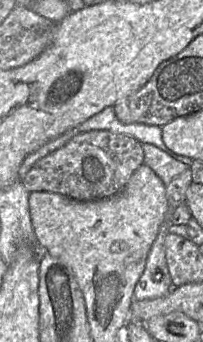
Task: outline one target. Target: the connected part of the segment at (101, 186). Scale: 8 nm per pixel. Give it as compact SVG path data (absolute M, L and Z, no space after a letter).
M91 130L76 135L61 148L38 160L24 177L23 183L29 193L47 191L78 201L100 200L121 192L134 171L143 163L143 146L137 139L108 130Z

